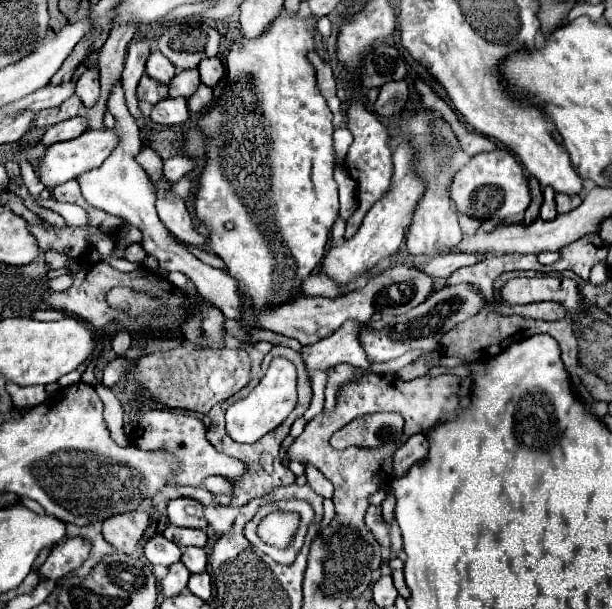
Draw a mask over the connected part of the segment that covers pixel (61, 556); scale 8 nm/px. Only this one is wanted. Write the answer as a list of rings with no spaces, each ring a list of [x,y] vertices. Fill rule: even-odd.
[[[82,537],[66,539],[64,545],[60,543],[50,551],[48,559],[42,563],[38,573],[44,575],[46,579],[58,581],[66,577],[72,569],[80,567],[86,561],[88,553],[90,553],[90,541],[84,541]]]

